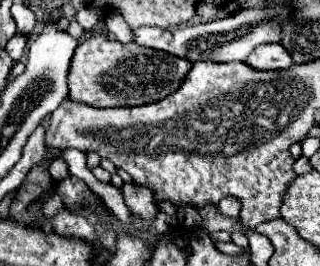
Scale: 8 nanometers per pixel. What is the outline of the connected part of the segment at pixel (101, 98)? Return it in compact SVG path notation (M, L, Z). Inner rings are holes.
M106 35L84 39L70 63L68 97L90 107L134 107L160 101L174 93L190 71L192 63L164 51L140 47L136 43L112 41Z

